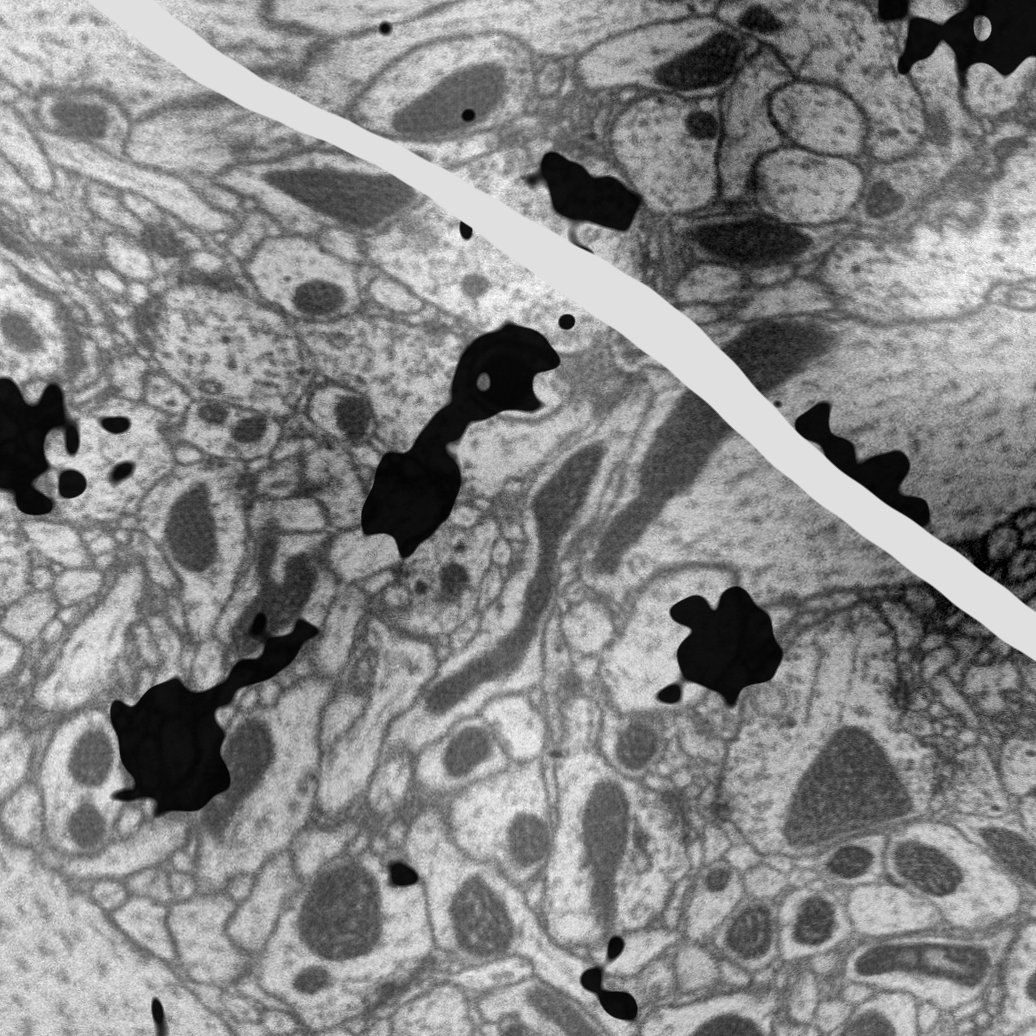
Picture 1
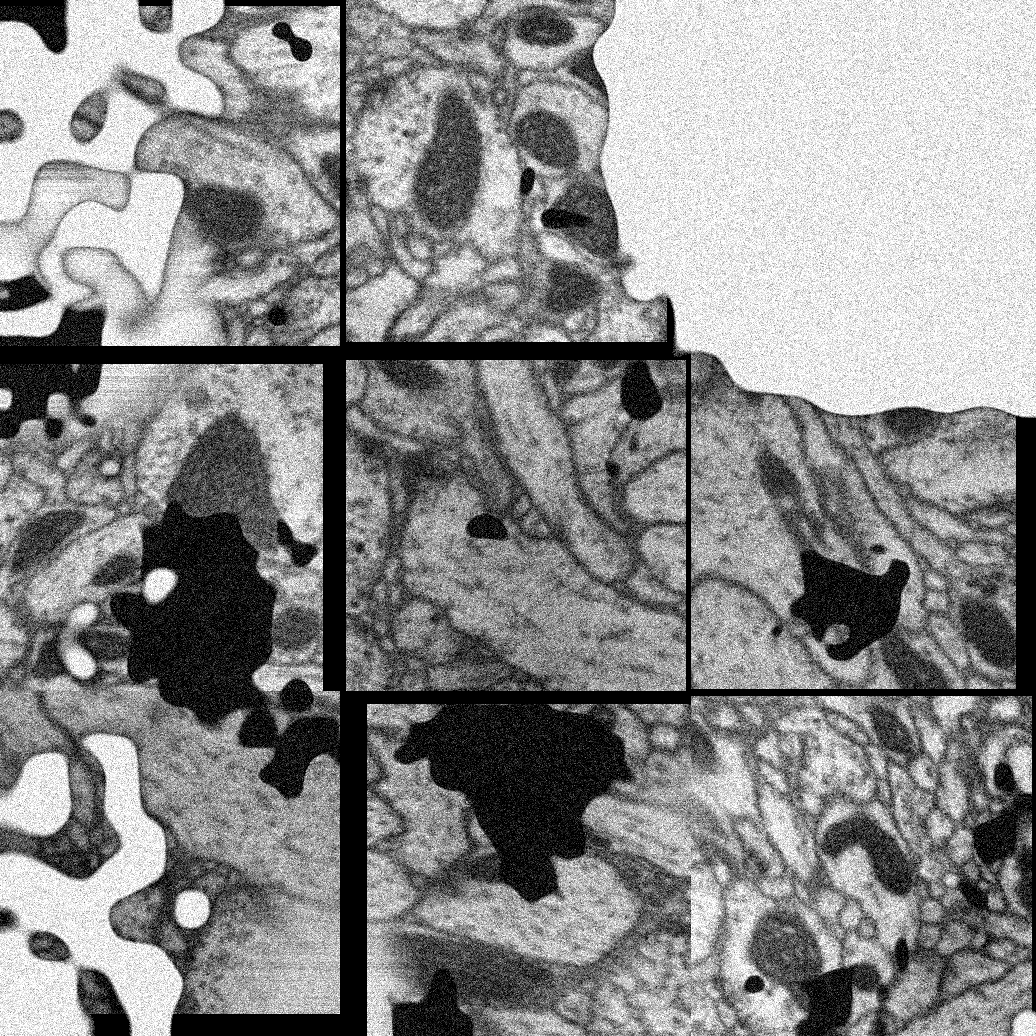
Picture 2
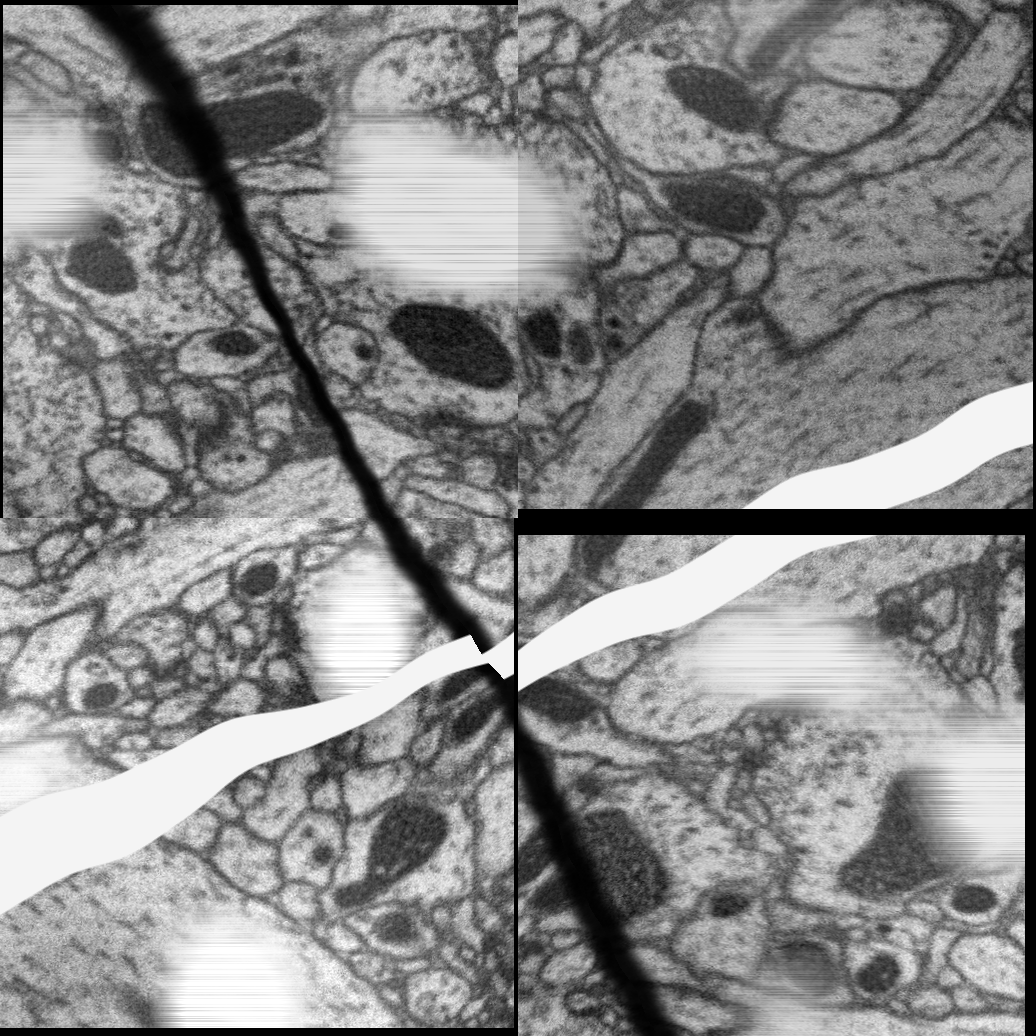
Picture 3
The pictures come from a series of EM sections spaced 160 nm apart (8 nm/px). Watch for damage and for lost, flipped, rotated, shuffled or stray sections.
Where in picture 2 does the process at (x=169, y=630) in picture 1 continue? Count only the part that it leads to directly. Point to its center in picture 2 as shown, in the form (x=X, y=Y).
(x=953, y=799)

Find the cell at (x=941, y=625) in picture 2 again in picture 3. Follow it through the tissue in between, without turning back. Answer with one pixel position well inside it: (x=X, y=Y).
(x=498, y=576)

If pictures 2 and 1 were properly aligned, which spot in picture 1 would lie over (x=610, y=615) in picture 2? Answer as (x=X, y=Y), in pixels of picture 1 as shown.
(x=913, y=239)

